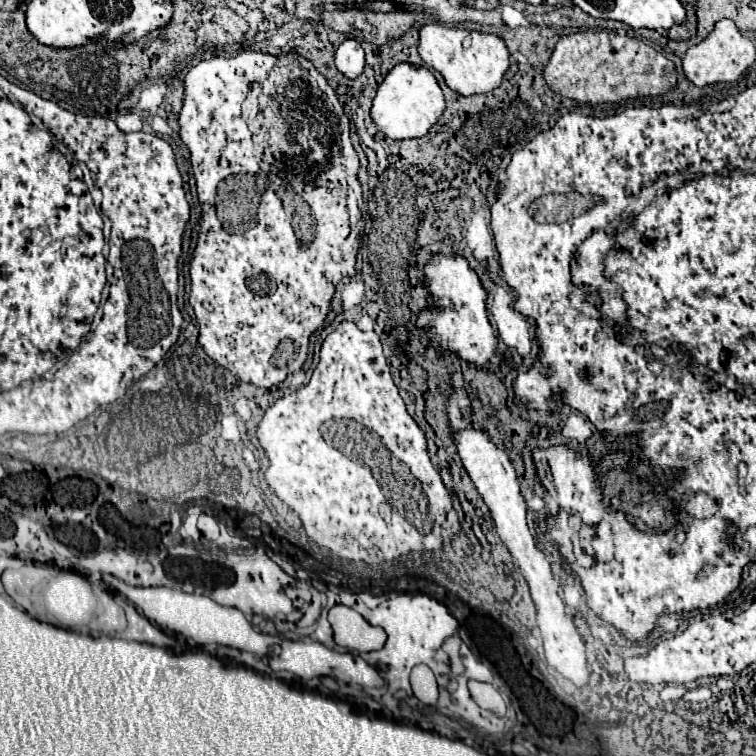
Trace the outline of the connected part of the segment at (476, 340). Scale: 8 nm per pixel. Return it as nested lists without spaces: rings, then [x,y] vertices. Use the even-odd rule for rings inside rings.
[[[438,255],[424,267],[424,277],[432,293],[428,303],[438,307],[422,311],[418,325],[430,325],[428,337],[432,339],[432,345],[438,345],[442,351],[454,351],[460,359],[478,367],[484,367],[484,363],[498,363],[498,343],[486,315],[486,291],[482,289],[478,275],[468,267],[468,261],[464,257]]]

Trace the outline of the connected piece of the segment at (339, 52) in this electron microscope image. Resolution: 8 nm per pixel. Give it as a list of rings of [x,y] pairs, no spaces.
[[[348,37],[346,41],[340,43],[340,47],[336,49],[336,67],[348,79],[356,79],[362,73],[364,49],[362,49],[362,43],[358,39]]]

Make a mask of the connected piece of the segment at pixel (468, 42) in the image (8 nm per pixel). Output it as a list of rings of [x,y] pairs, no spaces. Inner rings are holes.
[[[428,23],[420,27],[418,53],[428,67],[442,73],[446,85],[452,91],[466,97],[496,89],[510,65],[510,55],[502,37],[468,31],[468,29],[446,27],[440,23]]]

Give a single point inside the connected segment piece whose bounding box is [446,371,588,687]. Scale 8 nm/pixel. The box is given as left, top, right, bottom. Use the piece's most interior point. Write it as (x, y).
(488, 466)

